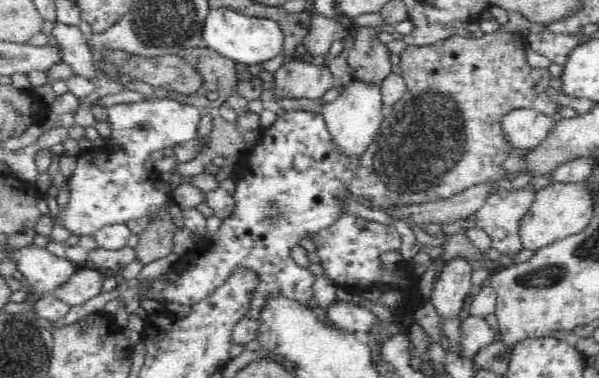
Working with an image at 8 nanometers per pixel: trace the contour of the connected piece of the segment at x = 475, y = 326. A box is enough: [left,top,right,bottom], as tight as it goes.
[455,316,500,359]

